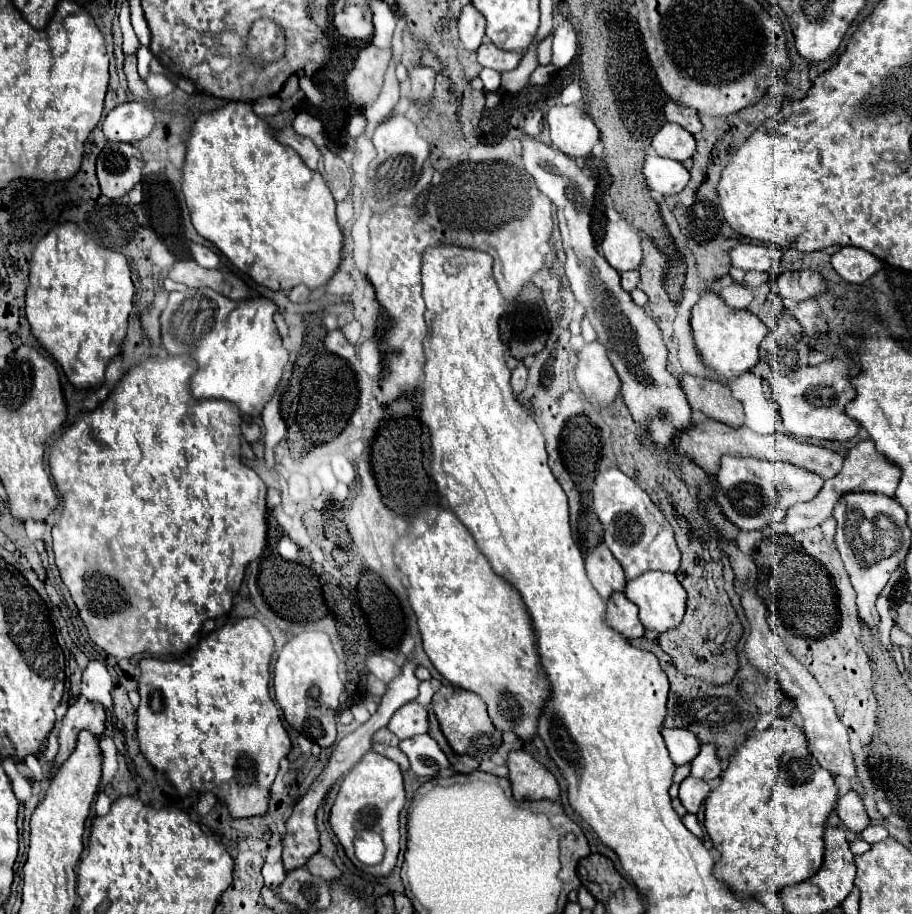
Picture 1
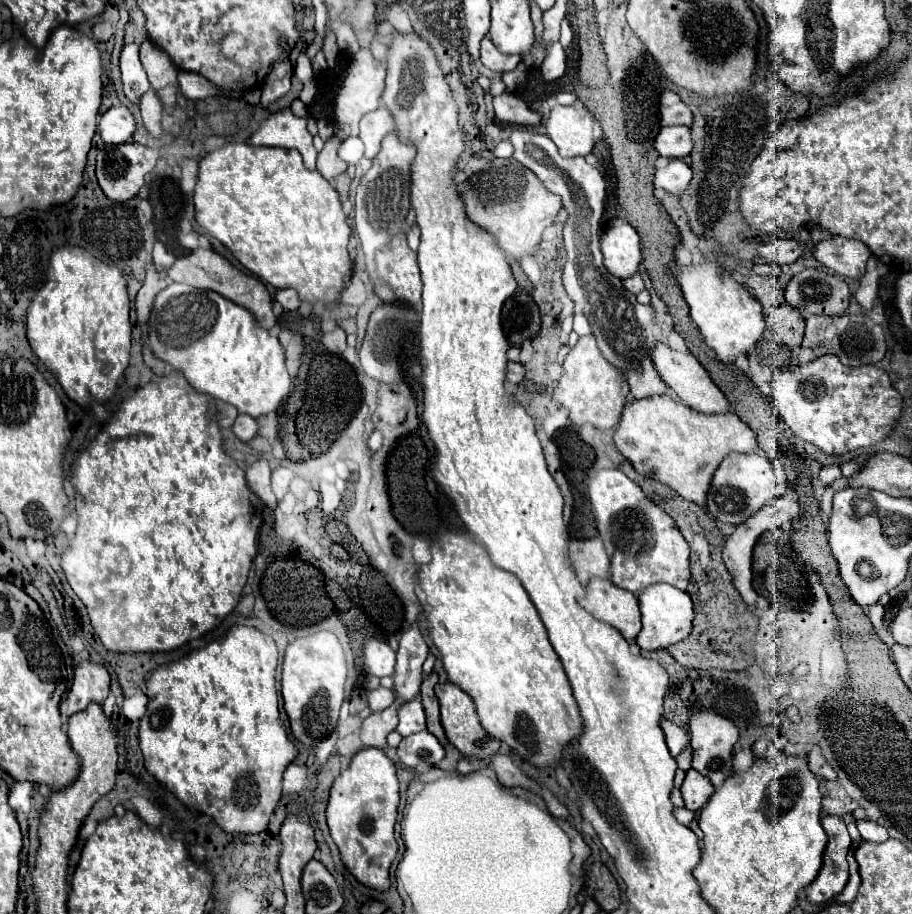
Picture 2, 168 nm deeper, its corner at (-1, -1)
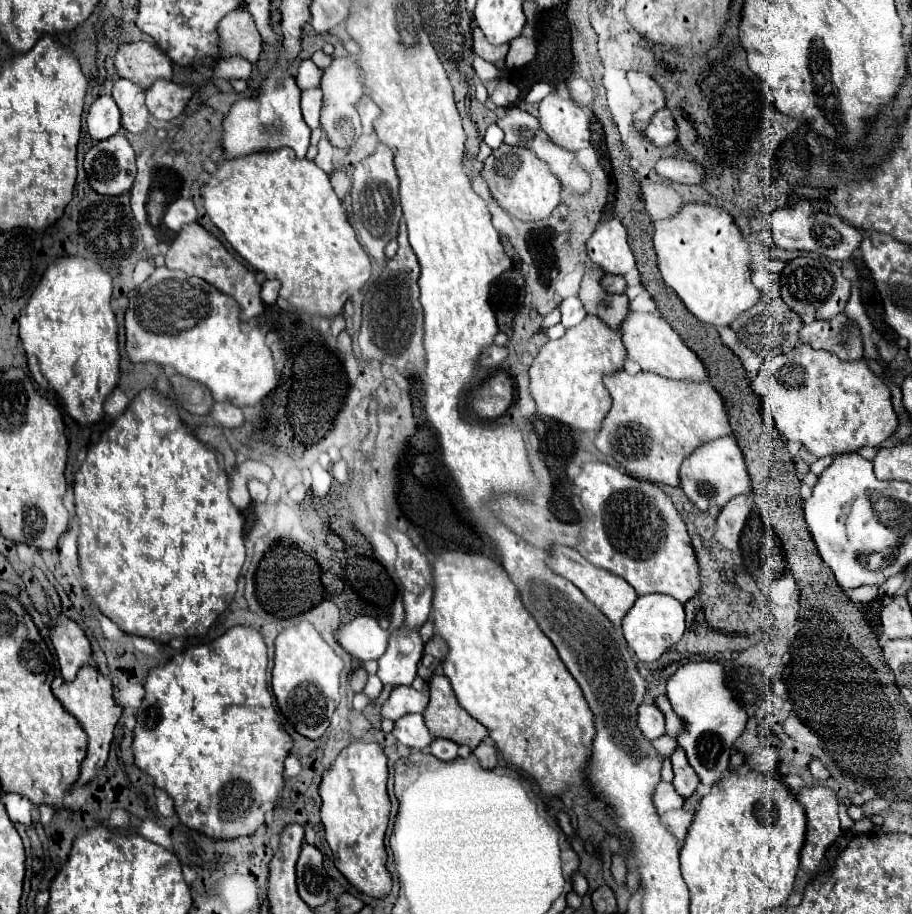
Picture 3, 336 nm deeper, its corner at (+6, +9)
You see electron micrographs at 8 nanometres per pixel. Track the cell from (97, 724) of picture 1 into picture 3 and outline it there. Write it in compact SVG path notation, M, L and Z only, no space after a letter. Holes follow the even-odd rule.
M67 620L65 624L53 624L49 628L59 668L65 680L73 680L83 664L91 662L91 646L85 632L77 622Z

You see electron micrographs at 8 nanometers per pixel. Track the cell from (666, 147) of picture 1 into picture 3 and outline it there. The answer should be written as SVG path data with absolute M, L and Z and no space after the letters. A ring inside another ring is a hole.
M667 108L657 110L657 114L653 114L649 126L645 128L645 136L649 136L655 146L669 146L677 140L677 126Z

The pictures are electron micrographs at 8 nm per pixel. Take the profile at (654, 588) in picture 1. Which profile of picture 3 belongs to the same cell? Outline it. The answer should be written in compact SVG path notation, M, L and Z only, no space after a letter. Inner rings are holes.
M647 594L639 596L633 608L623 618L623 636L629 648L641 662L657 662L663 652L681 640L685 632L685 612L683 604L665 594Z

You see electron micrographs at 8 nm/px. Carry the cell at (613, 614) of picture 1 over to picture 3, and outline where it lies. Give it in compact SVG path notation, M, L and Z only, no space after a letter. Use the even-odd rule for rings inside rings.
M553 546L553 550L549 550L547 554L549 554L547 556L547 564L551 566L551 570L557 572L559 576L567 578L569 582L573 582L587 598L593 600L593 604L613 622L613 626L619 628L621 626L621 618L627 614L627 610L637 600L635 590L625 580L621 580L617 574L611 574L607 570L601 570L601 568L593 566L583 556L579 556L577 550L573 550L569 546Z

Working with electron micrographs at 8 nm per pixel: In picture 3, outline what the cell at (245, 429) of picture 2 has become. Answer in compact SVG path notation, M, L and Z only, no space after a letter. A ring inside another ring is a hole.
M215 402L211 406L211 418L217 420L219 424L227 426L227 428L237 428L243 424L243 412L241 408L229 404L229 402Z

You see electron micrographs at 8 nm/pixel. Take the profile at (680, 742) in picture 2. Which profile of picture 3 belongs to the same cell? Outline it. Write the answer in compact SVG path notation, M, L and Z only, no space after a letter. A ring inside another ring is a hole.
M641 704L637 712L637 724L645 738L655 740L665 734L665 718L655 704Z

